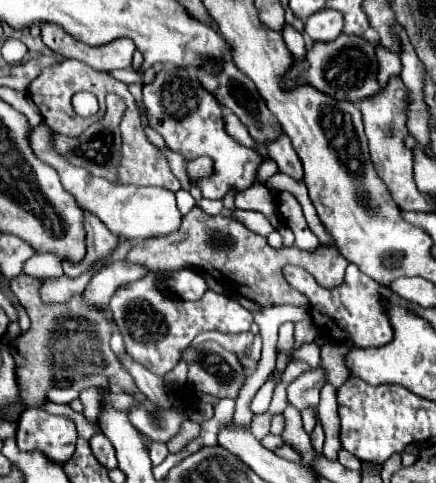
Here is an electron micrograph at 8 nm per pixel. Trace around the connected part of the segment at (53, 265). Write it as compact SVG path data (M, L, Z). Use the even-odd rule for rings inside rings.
M35 254L33 258L29 258L25 262L25 272L41 272L41 276L65 274L63 264L59 264L59 260L55 260L55 256L47 256L47 254Z

